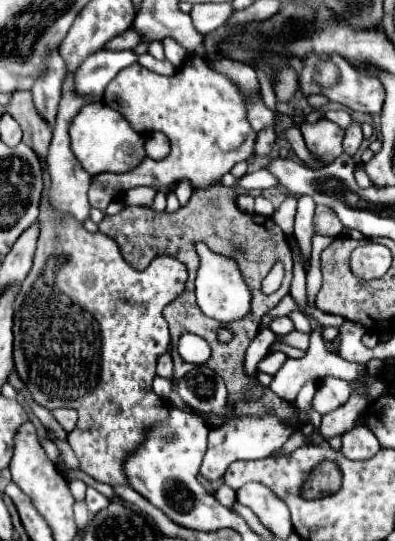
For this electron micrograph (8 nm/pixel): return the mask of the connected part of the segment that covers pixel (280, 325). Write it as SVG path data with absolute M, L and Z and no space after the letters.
M287 316L275 318L269 328L278 335L288 334L295 329L292 320Z

